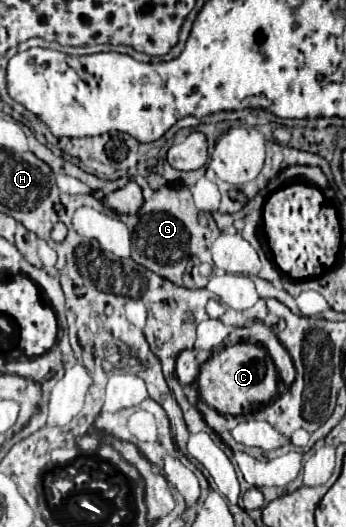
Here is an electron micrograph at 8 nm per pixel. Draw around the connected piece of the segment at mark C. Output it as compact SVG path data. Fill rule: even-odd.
M240 342L232 346L224 346L222 350L214 352L210 360L202 366L198 376L198 388L202 400L216 408L220 414L248 414L258 406L268 404L278 386L278 370L268 354L266 348L250 342Z

